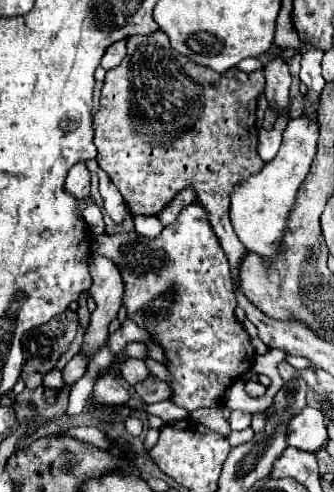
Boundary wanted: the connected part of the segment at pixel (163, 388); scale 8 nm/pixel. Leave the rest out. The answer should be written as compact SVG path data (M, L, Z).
M149 377L143 383L137 383L135 391L145 403L157 403L157 401L165 401L171 397L171 387L159 381L157 377Z

